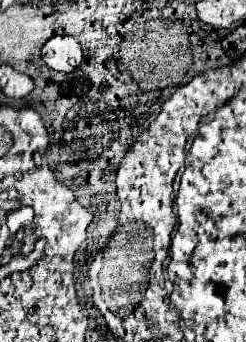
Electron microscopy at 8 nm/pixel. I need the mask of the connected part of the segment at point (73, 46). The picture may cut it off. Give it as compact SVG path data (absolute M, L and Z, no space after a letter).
M53 36L51 46L43 46L41 58L57 72L73 72L83 62L83 50L73 36Z

